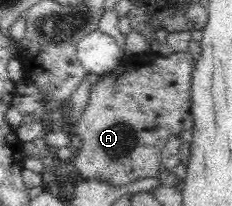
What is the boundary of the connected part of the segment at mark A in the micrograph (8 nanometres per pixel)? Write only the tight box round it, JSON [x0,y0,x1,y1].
[69,50,194,186]

